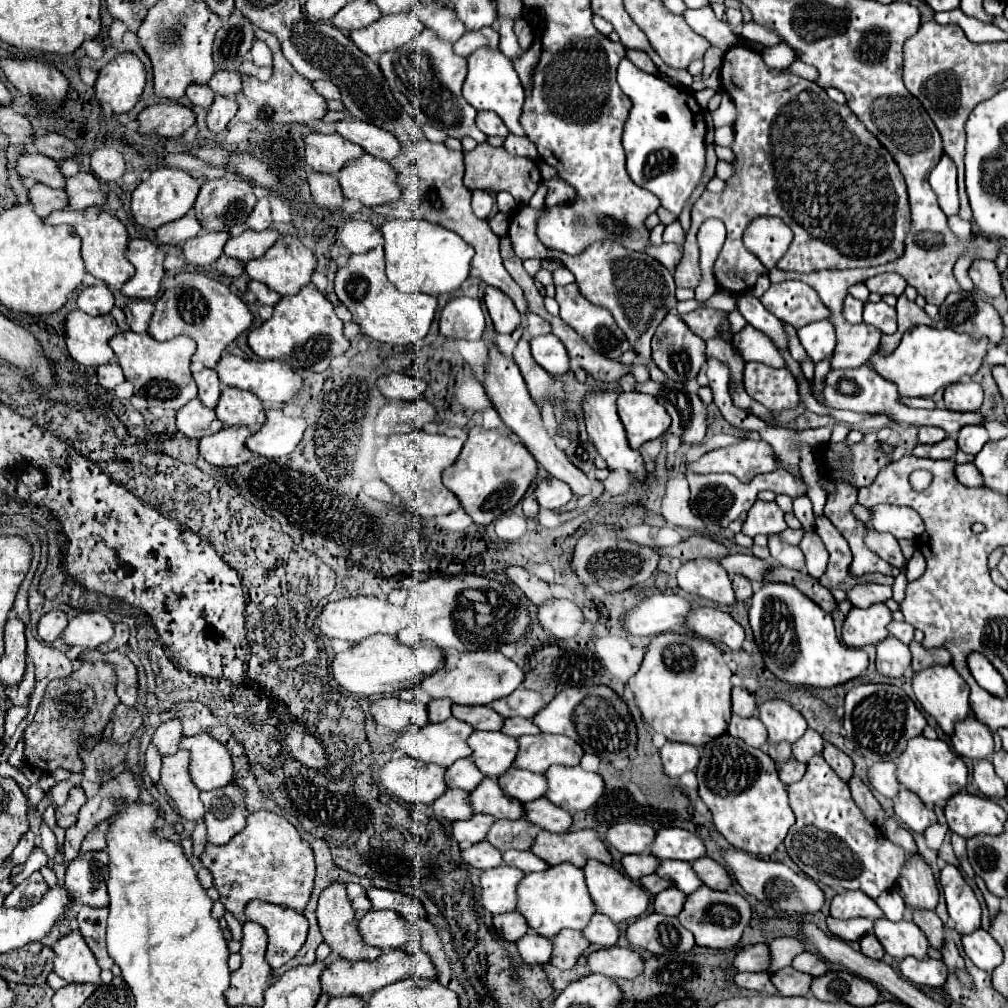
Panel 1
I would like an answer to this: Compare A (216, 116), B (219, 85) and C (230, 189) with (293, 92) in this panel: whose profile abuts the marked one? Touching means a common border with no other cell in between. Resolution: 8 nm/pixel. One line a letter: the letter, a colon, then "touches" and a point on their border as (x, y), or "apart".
A: touches (236, 109)
B: touches (241, 85)
C: apart

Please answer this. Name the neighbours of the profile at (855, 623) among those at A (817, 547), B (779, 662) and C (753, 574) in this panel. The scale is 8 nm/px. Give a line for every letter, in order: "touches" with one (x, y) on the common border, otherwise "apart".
A: apart
B: touches (849, 646)
C: apart

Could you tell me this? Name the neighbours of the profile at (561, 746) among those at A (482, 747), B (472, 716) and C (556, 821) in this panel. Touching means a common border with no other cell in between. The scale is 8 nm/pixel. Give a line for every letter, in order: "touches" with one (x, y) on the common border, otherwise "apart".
A: touches (516, 752)
B: apart
C: apart

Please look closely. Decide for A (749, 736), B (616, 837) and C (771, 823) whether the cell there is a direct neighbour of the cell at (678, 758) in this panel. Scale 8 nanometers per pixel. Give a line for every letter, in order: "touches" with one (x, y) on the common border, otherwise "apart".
A: apart
B: apart
C: touches (699, 759)

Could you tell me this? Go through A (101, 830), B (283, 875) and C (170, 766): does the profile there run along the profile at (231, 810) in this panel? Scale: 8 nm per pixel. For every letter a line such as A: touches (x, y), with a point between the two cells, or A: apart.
A: apart
B: touches (230, 837)
C: touches (202, 804)

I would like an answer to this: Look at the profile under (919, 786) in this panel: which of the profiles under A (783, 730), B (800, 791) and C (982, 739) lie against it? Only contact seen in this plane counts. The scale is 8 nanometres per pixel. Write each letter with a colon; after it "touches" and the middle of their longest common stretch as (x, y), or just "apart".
A: apart
B: apart
C: touches (956, 752)

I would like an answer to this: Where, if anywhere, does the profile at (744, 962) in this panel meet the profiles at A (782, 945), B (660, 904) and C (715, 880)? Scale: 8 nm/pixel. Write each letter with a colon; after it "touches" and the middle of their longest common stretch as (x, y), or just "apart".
A: touches (768, 956)
B: apart
C: apart

